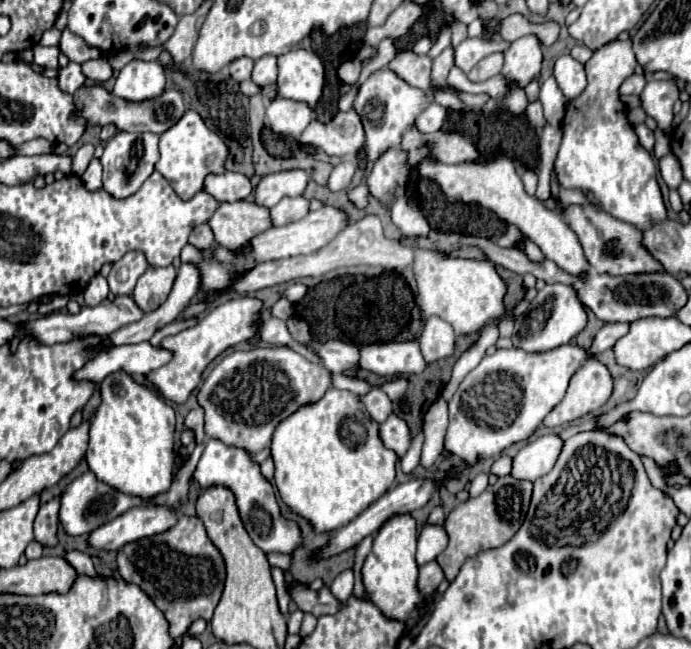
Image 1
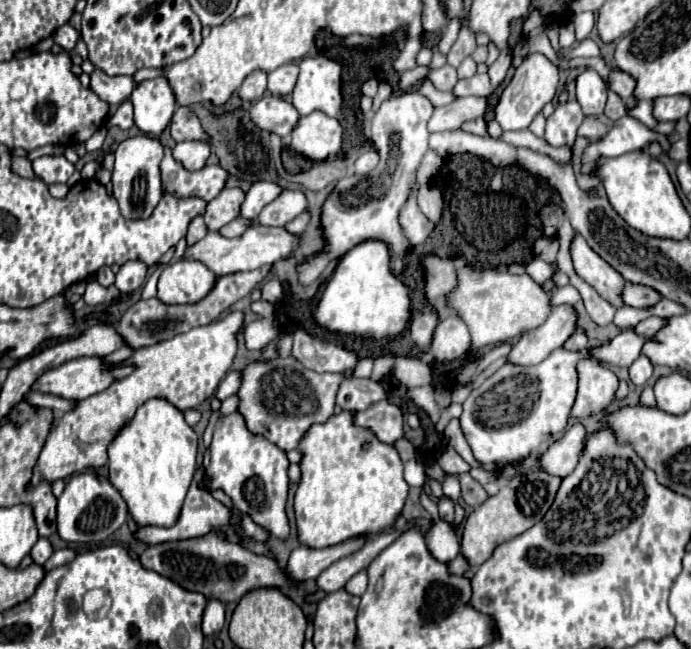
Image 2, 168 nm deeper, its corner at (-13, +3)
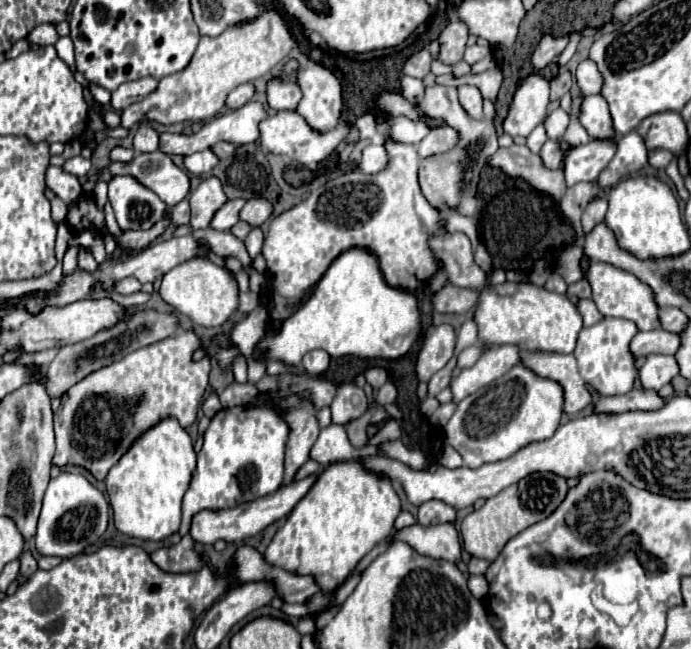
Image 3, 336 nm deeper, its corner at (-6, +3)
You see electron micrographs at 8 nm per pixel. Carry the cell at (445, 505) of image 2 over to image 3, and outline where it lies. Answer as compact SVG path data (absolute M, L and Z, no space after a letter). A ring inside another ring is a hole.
M427 501L419 507L419 515L417 515L417 523L423 527L431 527L431 525L439 525L439 523L455 523L455 509L445 505L443 501Z

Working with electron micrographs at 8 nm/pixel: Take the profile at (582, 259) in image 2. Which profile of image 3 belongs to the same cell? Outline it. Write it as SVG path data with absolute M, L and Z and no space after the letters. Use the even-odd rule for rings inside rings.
M591 263L589 271L587 271L587 279L589 279L591 289L593 289L593 301L605 317L631 319L631 321L637 323L637 327L641 331L653 331L653 329L661 327L661 321L657 317L659 305L655 301L653 289L649 285L641 283L633 273L617 269L609 263Z

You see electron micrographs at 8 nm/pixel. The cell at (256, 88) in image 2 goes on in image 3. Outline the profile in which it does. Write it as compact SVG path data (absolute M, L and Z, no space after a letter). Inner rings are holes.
M243 83L243 85L239 85L235 91L231 91L229 93L229 97L227 97L227 109L239 109L241 105L245 105L245 103L249 103L251 101L251 97L253 97L253 93L255 93L255 87L253 87L253 83Z

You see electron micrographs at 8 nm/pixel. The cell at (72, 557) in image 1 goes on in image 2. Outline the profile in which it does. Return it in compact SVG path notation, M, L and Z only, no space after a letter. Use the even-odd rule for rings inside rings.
M64 547L64 549L54 551L54 555L52 555L44 565L46 565L46 569L50 571L50 569L56 569L56 567L62 567L62 565L70 563L74 557L76 557L76 551L70 549L70 547Z

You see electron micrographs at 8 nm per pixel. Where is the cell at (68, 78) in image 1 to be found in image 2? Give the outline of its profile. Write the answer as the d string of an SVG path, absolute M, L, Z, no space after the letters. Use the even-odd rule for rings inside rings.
M94 69L90 73L90 89L106 103L118 105L126 101L134 89L132 77L108 77L106 73L100 73L100 69Z

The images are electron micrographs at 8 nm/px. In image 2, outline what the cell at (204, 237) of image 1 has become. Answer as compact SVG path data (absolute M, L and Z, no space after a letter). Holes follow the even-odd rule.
M234 219L234 221L230 221L228 225L224 225L218 233L220 233L222 237L238 237L238 235L242 235L248 227L250 227L250 221L248 221L248 219Z

